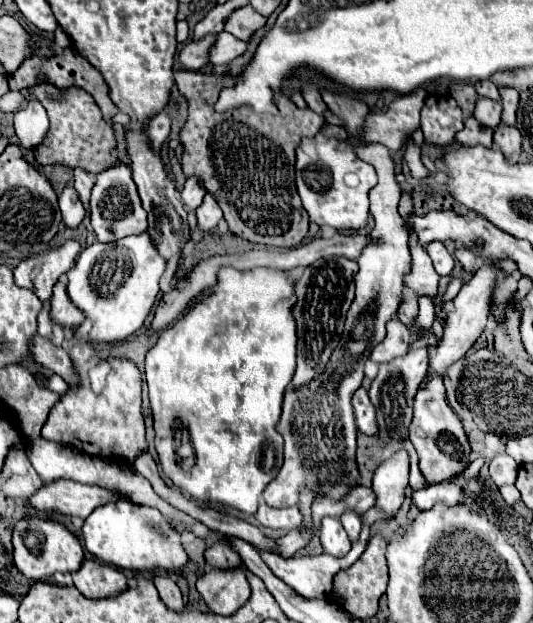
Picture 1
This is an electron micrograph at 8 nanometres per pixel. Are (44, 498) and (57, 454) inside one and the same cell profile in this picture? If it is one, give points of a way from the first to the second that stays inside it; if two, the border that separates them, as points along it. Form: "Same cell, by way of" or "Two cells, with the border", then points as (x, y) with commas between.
Two cells, with the border (44, 484), (52, 483), (59, 479), (73, 480), (85, 485), (98, 485), (99, 487), (110, 489), (121, 495), (122, 498)

